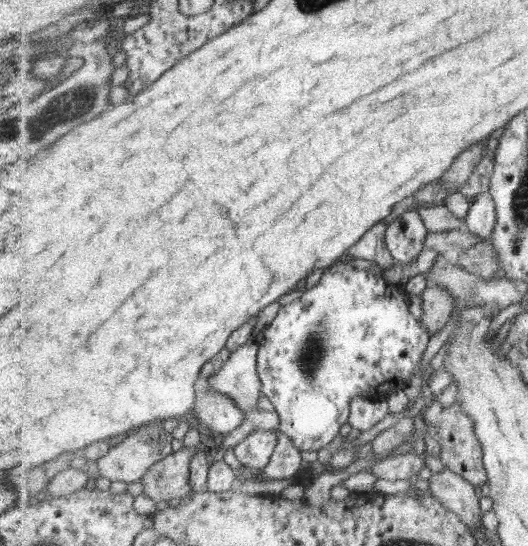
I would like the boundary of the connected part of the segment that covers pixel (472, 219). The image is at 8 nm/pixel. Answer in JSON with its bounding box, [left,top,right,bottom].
[465,192,497,237]

